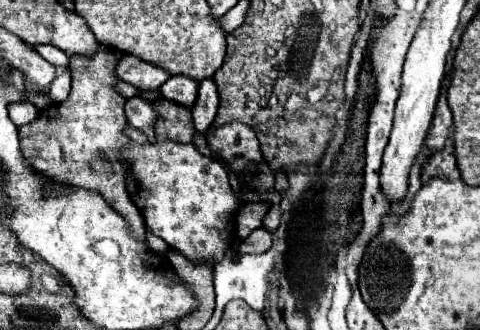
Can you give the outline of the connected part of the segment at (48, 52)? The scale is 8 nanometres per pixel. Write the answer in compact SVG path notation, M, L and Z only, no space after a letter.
M36 45L34 47L48 63L56 65L56 67L68 67L68 55L60 49L56 49L54 45Z

